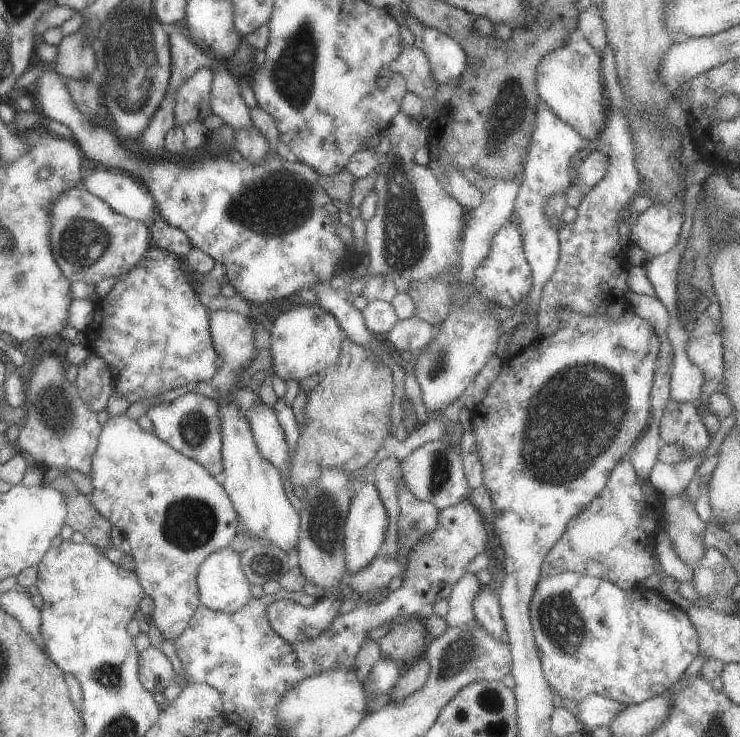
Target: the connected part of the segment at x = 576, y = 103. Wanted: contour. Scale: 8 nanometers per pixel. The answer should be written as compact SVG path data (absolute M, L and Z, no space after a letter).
M577 30L569 34L561 46L547 52L535 68L535 88L540 102L589 143L599 136L605 123L602 82L601 58Z

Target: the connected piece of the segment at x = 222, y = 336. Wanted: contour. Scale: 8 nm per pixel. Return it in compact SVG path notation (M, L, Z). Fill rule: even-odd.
M211 310L209 311L208 324L212 346L219 358L219 368L207 383L221 394L229 394L229 392L236 390L233 384L239 381L239 374L242 373L246 365L252 362L251 359L255 356L253 321L248 321L247 318L235 312Z

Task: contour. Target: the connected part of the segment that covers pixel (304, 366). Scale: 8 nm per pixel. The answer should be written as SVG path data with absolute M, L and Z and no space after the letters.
M310 303L280 312L266 329L269 332L272 375L282 381L295 380L297 383L303 378L323 374L335 364L340 354L341 340L345 337L335 318L325 312L325 308Z

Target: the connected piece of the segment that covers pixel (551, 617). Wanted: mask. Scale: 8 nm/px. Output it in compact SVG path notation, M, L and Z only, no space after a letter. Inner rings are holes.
M565 570L555 575L540 576L539 580L537 580L537 584L535 584L530 602L528 603L528 614L535 649L537 650L540 668L545 682L549 684L551 691L555 691L561 699L567 699L571 703L577 703L577 700L581 700L581 698L589 694L599 694L607 699L619 702L622 706L644 702L657 695L664 694L673 682L677 682L677 680L681 678L685 670L689 667L689 664L699 655L699 636L685 612L679 609L675 604L669 602L669 600L665 600L657 590L646 589L642 586L624 590L607 580L586 576L585 574L578 574L571 570Z

